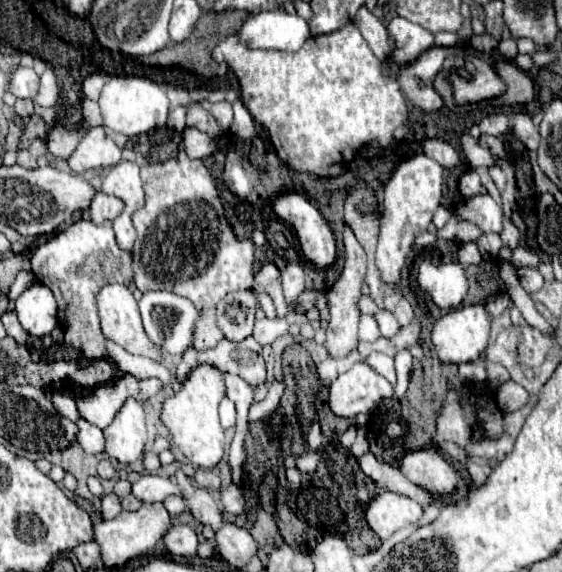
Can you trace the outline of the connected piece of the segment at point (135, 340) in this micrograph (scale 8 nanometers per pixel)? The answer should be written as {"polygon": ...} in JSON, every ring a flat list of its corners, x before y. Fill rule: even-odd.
{"polygon":[[122,283,104,285,104,289,100,289,100,293,96,295,96,305,98,305,98,315,100,315,100,325,102,325,104,337,112,339,114,343,122,345,126,351,130,351,134,355,144,355,144,357,152,357,152,359,160,361,160,347,154,345,146,337,142,321,140,321,138,303,126,285,122,285]]}

